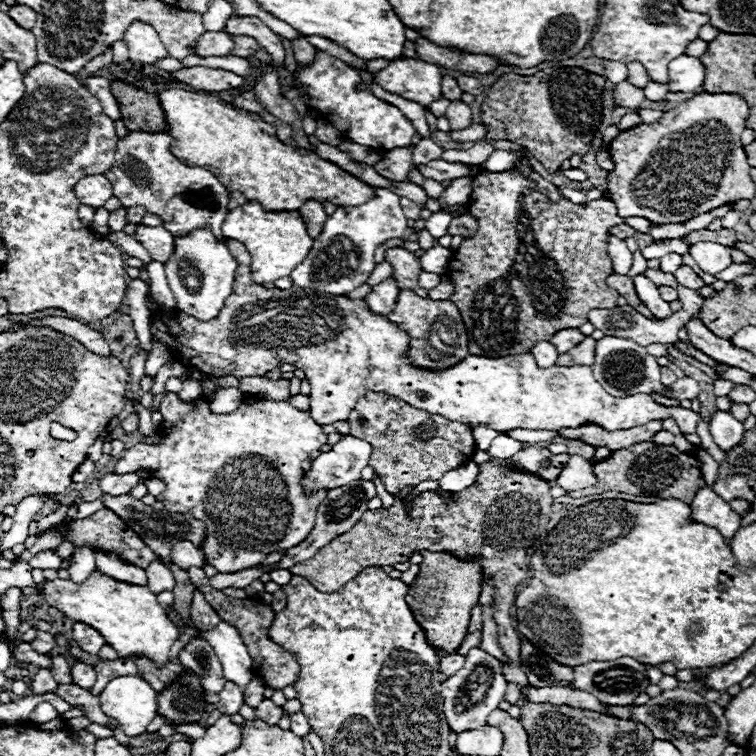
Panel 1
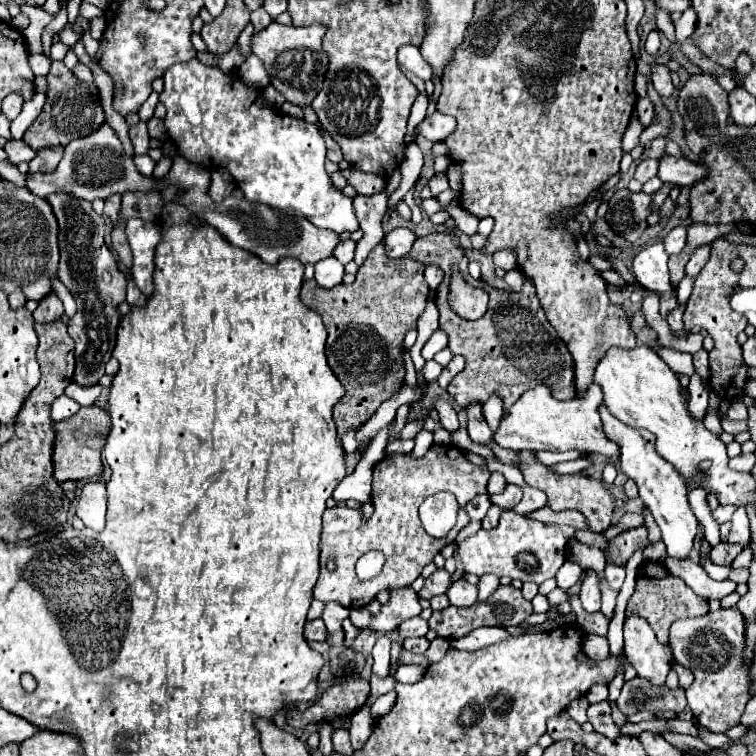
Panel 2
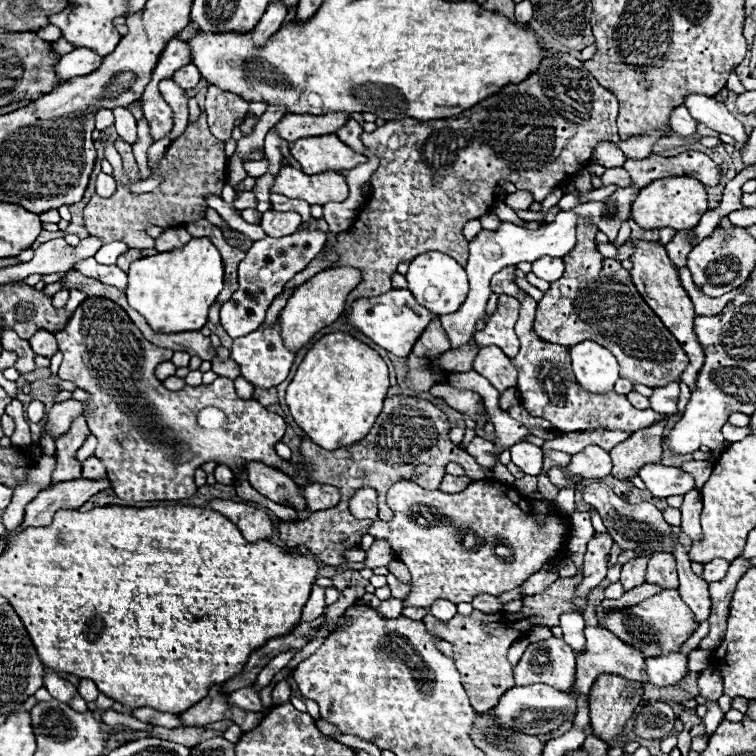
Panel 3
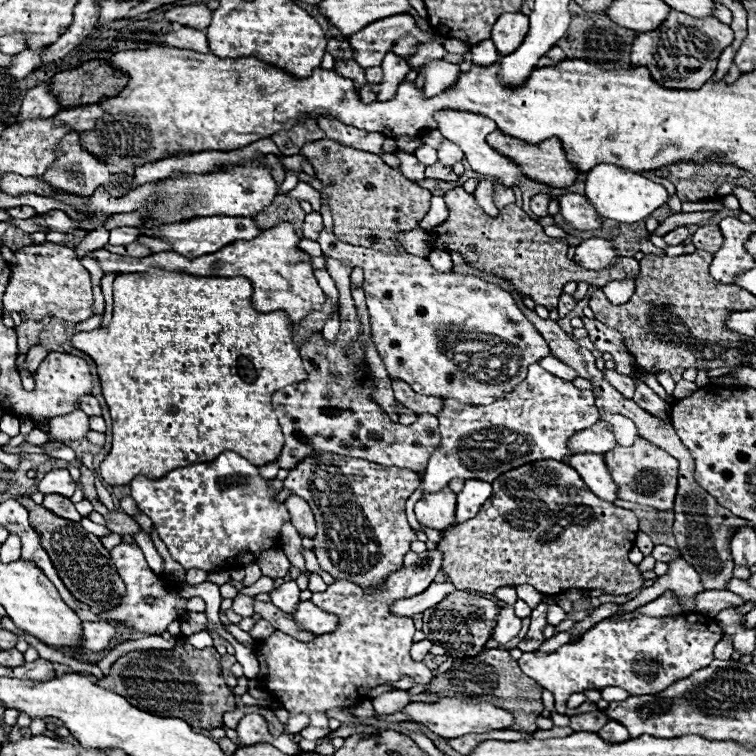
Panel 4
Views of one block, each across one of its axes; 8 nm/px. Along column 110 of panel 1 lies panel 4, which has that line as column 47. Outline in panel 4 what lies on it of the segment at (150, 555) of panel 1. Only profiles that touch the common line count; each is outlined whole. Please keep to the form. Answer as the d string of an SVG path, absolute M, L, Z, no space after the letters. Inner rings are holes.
M18 496L16 500L20 500L20 504L24 504L28 508L30 524L38 532L42 548L50 554L52 564L58 570L58 576L62 578L66 588L74 594L74 598L88 604L90 608L94 608L92 612L96 612L96 614L106 612L108 608L114 608L122 600L126 586L120 580L116 566L112 564L110 552L100 544L100 540L96 536L88 534L78 522L64 520L64 518L44 510L42 506L34 504L28 496ZM56 534L58 534L58 544L56 544Z

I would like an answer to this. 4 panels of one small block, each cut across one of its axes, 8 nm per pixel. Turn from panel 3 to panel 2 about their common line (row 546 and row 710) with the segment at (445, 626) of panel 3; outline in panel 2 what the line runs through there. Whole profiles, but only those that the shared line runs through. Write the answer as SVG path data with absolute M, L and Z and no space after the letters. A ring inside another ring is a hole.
M586 698L574 700L574 702L568 706L568 714L570 714L578 724L584 724L584 722L586 722L586 710L588 710L588 700L586 700Z

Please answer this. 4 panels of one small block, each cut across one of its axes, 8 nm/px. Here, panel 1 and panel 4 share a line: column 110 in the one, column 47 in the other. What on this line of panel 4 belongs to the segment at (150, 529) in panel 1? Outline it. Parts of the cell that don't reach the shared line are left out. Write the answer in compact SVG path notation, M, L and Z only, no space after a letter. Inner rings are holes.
M52 494L52 496L44 496L44 508L48 508L50 512L56 512L56 516L64 516L64 520L76 520L76 522L80 522L82 520L82 516L76 512L76 508L74 508L74 504L70 502L70 498L66 498L66 496L56 496L56 494Z

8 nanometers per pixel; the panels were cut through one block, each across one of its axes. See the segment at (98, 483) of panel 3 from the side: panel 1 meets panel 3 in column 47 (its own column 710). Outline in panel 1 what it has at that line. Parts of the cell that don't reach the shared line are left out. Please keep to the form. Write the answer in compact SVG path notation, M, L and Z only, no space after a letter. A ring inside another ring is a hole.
M704 486L700 492L696 492L692 514L696 522L702 522L706 526L714 526L728 542L734 538L736 530L740 530L740 514L736 514L726 500L722 500L712 488Z

